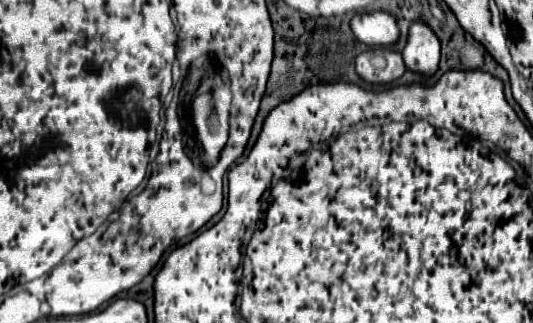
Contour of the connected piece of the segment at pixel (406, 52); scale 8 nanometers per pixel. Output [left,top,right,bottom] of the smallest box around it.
[403,19,441,75]

